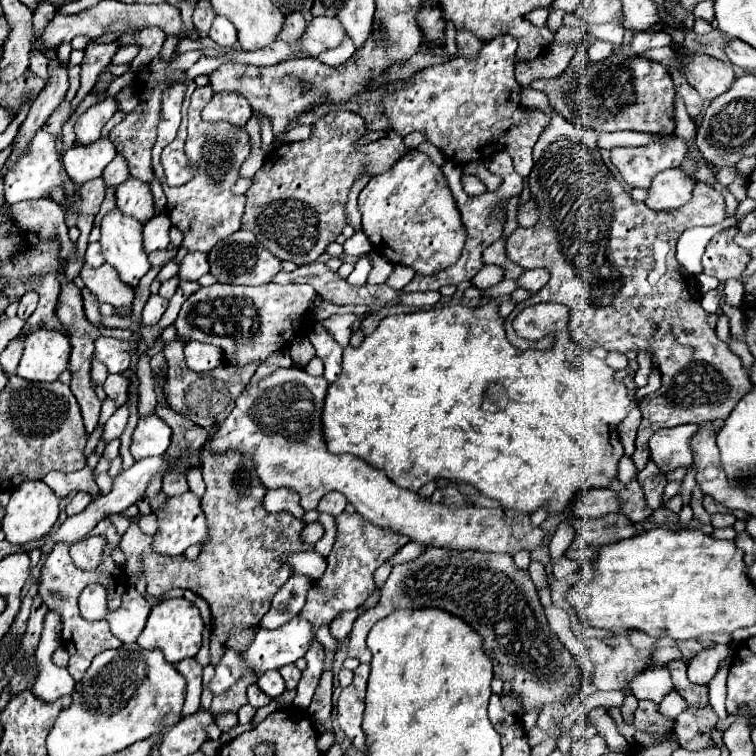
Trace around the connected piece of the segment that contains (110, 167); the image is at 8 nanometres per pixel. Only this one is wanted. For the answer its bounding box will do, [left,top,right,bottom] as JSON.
[103,152,129,186]

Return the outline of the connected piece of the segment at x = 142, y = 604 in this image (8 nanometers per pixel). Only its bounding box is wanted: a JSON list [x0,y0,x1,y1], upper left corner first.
[107,586,151,644]

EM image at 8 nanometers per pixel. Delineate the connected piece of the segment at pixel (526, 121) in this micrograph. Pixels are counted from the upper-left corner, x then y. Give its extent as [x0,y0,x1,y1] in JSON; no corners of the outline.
[381,34,549,178]

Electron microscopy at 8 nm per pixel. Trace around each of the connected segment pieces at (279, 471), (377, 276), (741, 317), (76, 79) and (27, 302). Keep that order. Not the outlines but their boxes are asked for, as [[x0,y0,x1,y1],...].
[[203,366,543,556],[367,252,393,284],[723,306,745,340],[65,65,81,102],[17,292,37,320]]

